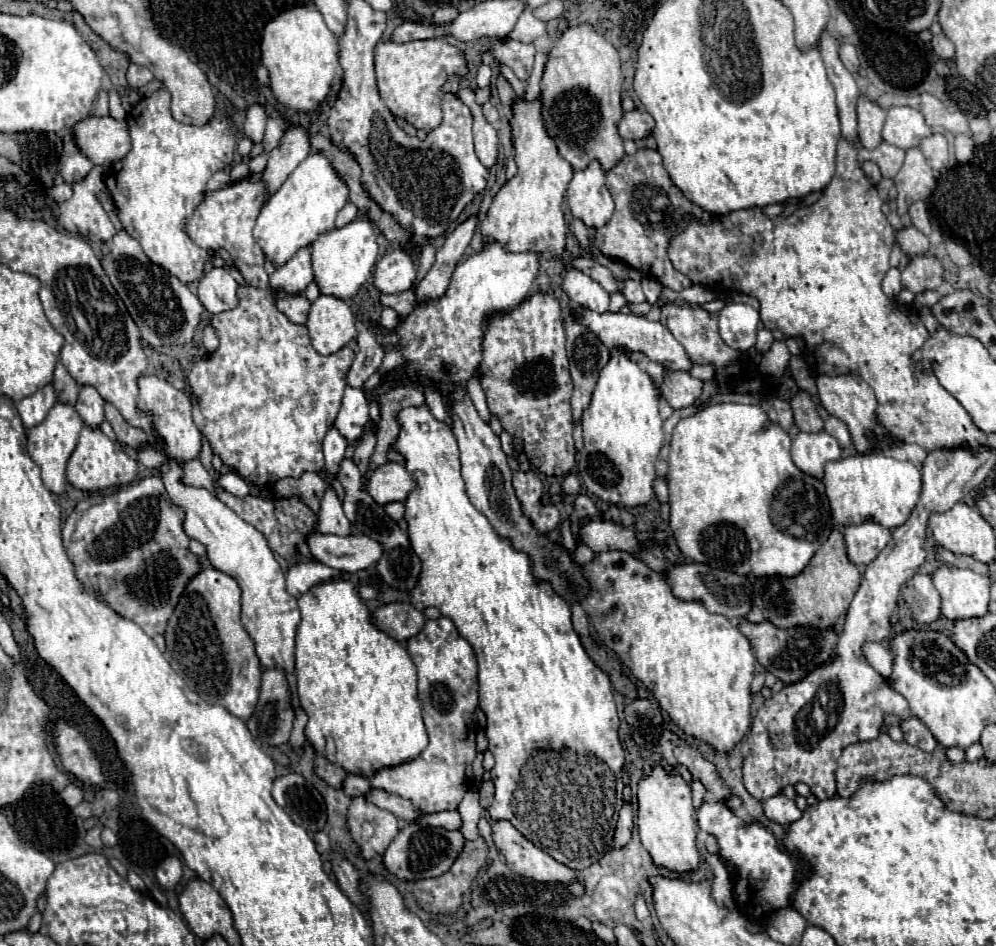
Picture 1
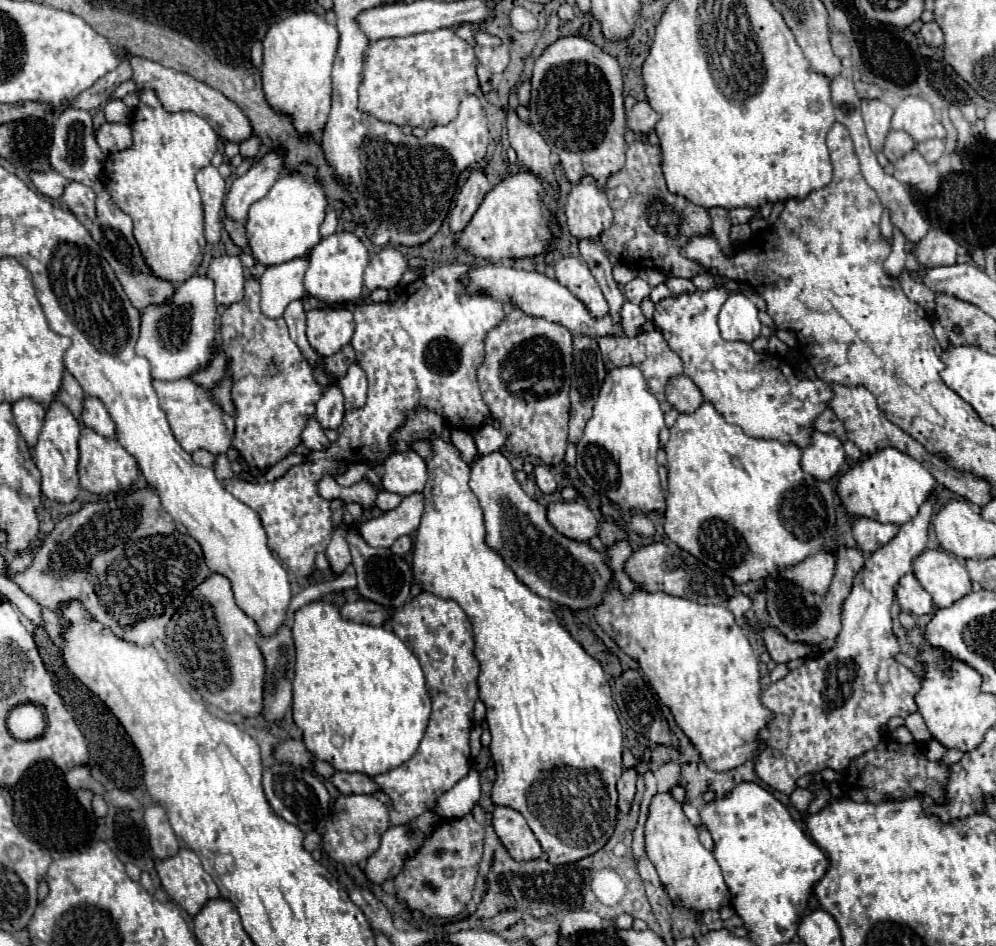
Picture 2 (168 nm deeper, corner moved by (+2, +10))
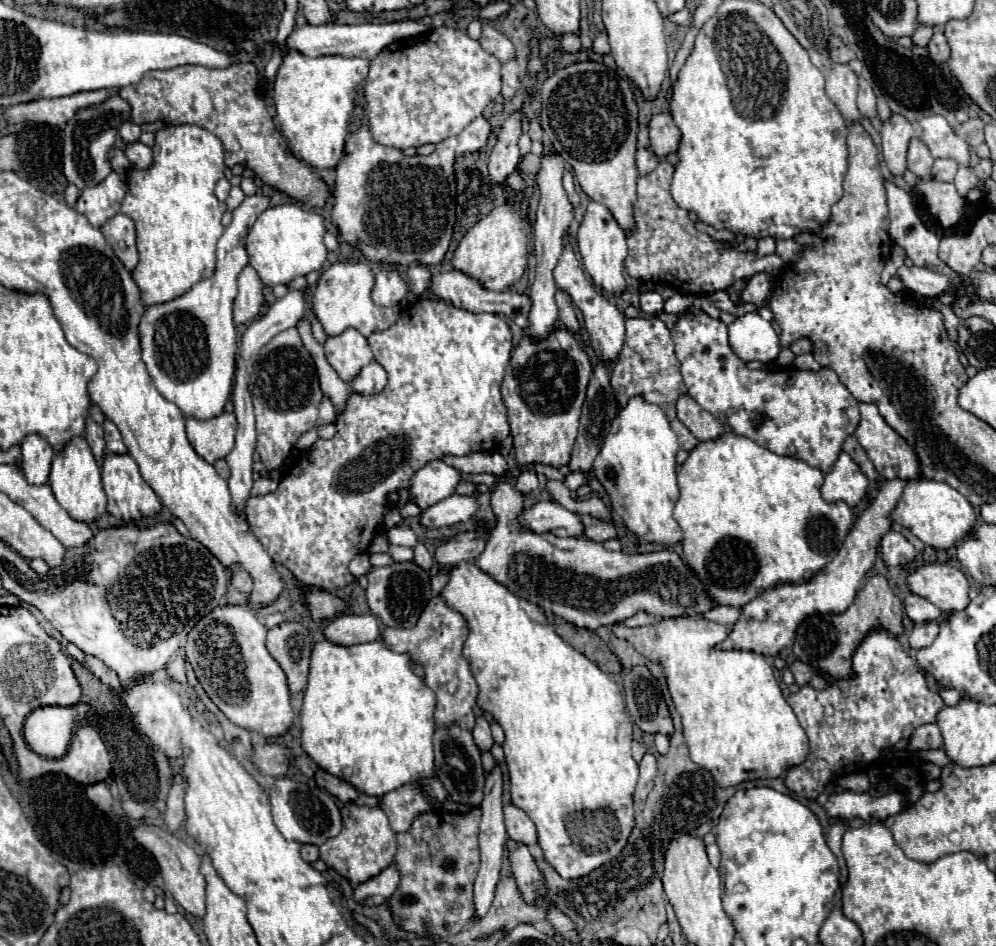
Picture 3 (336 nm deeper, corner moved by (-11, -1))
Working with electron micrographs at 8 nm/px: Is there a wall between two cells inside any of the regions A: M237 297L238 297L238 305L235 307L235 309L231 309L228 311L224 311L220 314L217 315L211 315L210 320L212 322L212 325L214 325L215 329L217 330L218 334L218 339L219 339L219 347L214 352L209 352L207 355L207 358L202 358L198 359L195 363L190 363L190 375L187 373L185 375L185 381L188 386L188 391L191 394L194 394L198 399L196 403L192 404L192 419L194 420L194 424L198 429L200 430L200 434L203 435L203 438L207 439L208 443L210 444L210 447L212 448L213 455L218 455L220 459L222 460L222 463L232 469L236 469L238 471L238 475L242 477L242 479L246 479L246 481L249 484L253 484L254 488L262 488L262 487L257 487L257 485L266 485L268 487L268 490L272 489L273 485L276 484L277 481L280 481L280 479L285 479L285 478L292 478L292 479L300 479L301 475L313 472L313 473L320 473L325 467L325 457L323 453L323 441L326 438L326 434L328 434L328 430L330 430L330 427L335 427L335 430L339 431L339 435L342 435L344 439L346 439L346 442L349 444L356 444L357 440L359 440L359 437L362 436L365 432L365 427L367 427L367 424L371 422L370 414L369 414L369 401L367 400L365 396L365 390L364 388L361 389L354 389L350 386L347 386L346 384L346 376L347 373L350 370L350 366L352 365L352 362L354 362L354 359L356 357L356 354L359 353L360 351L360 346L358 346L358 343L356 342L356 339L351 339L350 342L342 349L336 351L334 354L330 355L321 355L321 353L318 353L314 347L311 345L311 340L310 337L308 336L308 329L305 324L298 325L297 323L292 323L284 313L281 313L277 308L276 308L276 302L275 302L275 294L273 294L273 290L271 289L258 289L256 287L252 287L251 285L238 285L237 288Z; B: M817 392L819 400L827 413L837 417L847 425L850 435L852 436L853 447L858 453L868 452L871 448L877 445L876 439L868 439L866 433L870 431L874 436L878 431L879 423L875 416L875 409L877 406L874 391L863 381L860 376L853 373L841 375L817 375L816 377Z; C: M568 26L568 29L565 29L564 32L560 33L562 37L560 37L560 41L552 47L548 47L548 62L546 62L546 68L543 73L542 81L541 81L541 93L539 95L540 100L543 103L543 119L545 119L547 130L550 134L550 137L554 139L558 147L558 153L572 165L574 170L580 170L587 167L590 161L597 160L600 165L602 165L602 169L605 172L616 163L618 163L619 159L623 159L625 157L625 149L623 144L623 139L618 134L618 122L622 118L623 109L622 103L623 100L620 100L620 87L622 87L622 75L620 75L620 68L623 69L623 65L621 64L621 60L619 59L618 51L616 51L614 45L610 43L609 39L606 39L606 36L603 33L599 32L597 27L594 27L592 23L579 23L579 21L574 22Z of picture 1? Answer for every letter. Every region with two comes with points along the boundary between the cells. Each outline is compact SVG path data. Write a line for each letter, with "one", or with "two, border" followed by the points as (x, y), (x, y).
A: two, border (347, 386), (343, 391), (333, 425)
B: one
C: one

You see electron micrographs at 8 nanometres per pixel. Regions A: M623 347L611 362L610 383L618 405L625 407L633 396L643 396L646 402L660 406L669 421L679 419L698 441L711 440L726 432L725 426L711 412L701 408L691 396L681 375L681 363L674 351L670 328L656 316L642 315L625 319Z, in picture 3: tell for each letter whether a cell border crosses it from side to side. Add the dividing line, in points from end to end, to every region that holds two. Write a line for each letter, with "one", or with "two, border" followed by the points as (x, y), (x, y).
A: two, border (687, 394), (683, 393), (675, 402), (676, 418)

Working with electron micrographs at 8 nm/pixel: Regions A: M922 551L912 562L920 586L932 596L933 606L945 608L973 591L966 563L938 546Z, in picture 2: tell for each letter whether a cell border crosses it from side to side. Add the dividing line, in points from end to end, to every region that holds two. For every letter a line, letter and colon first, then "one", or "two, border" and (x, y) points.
A: one

